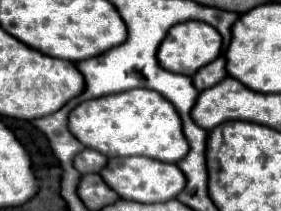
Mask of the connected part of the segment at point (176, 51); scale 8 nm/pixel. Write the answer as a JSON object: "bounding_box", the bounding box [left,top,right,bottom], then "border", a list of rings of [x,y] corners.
{"bounding_box":[157,20,223,76],"border":[[[191,20],[191,22],[175,24],[169,30],[169,34],[165,36],[165,40],[159,46],[157,58],[159,58],[159,64],[165,70],[193,76],[201,66],[207,66],[209,62],[213,62],[221,54],[221,50],[223,50],[223,38],[221,38],[221,34],[211,24],[207,24],[207,22]]]}

